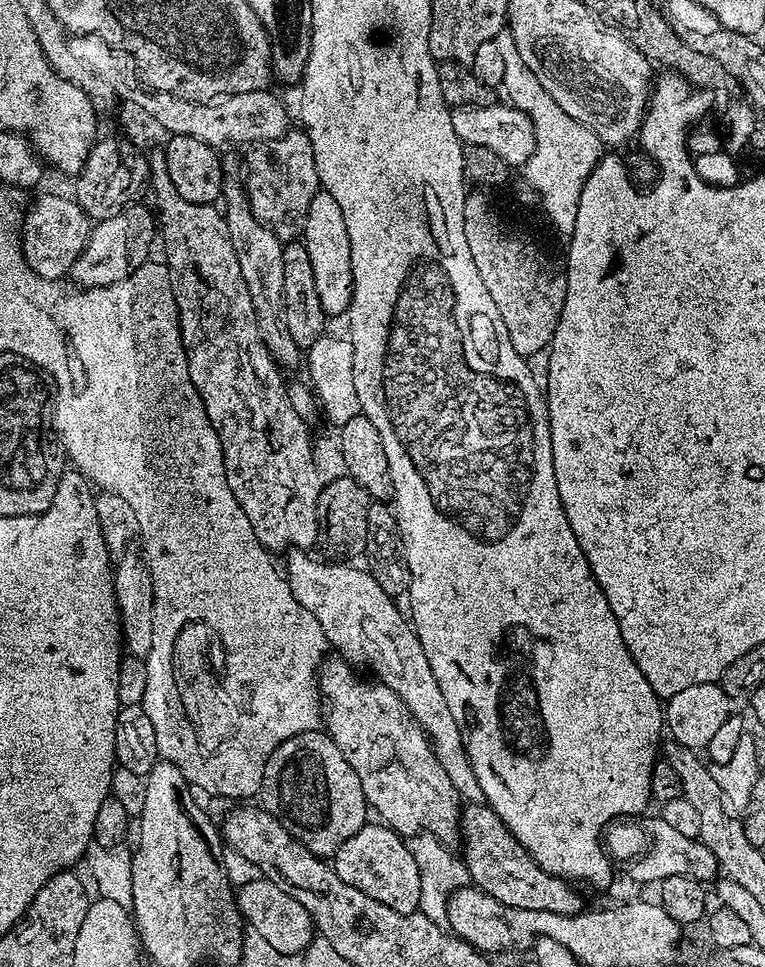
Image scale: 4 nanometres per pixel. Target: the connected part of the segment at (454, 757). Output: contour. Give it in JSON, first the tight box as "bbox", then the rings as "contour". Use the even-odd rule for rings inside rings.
{"bbox":[286,550,483,802],"contour":[[[304,550],[287,553],[286,579],[294,598],[298,598],[301,606],[310,610],[314,618],[318,618],[325,641],[331,647],[333,644],[343,659],[353,666],[361,664],[364,668],[372,668],[377,676],[375,679],[392,690],[407,706],[428,735],[432,750],[456,793],[468,802],[483,801],[482,786],[478,786],[478,778],[474,778],[474,770],[464,752],[458,722],[450,714],[450,706],[446,706],[442,690],[438,690],[438,682],[434,678],[434,670],[430,670],[430,662],[426,662],[422,642],[418,642],[416,629],[406,619],[405,613],[404,616],[400,613],[396,605],[399,603],[388,596],[371,572],[363,567],[352,568],[356,566],[348,562],[319,564],[308,555]]]}

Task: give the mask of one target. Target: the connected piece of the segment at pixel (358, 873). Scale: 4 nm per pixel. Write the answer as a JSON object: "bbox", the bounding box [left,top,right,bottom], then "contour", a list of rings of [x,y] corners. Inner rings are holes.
{"bbox":[334,822,422,914],"contour":[[[383,822],[364,824],[362,830],[354,834],[354,838],[346,838],[346,842],[342,842],[342,846],[336,852],[334,867],[342,882],[354,886],[354,890],[362,890],[362,894],[374,898],[374,902],[382,902],[382,906],[388,906],[390,910],[398,910],[398,914],[414,914],[420,907],[422,878],[418,874],[418,864],[410,854],[405,837],[400,836]]]}

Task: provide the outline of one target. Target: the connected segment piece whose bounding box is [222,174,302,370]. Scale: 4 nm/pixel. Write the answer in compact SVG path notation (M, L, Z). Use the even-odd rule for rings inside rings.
M232 174L225 175L222 195L222 211L224 221L230 230L230 242L234 245L234 254L238 254L238 267L242 269L242 278L246 281L246 290L250 294L250 302L254 302L254 314L256 315L256 325L258 334L262 334L262 342L266 350L271 354L272 359L276 361L281 369L301 367L302 350L290 338L290 330L286 327L286 318L284 317L284 295L282 294L283 285L283 267L282 254L284 253L284 244L265 224L257 220L252 207L248 201L248 189L245 181L240 180Z

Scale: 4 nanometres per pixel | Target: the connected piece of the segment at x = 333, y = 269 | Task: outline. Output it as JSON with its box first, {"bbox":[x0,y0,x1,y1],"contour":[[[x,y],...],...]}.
{"bbox":[302,190,352,317],"contour":[[[321,190],[314,194],[314,202],[310,202],[302,242],[306,246],[306,254],[310,254],[314,283],[318,289],[318,299],[322,302],[325,317],[343,317],[352,301],[350,234],[346,234],[346,222],[342,219],[342,210],[338,207],[338,201],[330,198],[328,192]]]}

